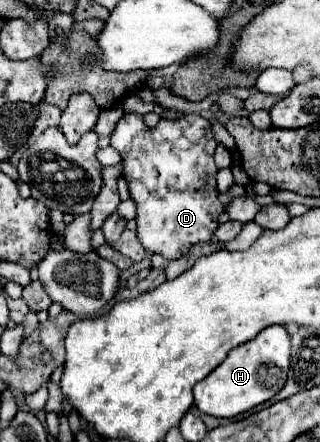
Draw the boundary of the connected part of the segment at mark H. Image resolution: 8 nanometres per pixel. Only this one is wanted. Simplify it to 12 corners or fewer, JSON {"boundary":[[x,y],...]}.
{"boundary":[[265,327],[193,387],[195,405],[235,417],[277,395],[291,337]]}

